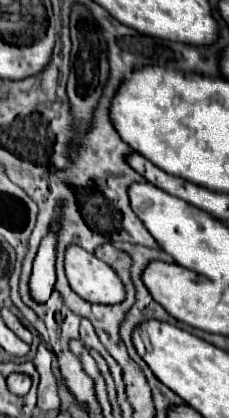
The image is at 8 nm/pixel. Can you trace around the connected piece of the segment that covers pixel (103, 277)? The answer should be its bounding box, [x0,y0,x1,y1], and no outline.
[64,245,124,305]

